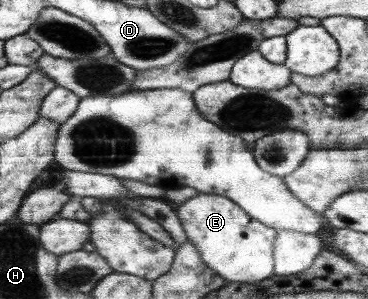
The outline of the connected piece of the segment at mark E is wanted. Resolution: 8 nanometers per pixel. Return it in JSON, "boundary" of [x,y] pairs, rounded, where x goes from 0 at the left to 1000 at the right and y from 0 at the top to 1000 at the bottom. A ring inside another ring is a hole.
{"boundary":[[[546,645],[503,682],[481,686],[519,809],[546,839],[554,886],[617,943],[704,943],[745,916],[745,816],[753,769],[677,722],[620,656]]]}

